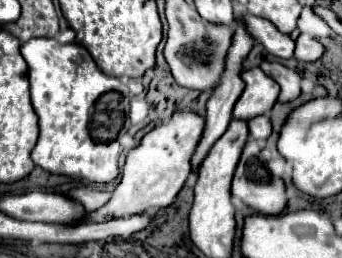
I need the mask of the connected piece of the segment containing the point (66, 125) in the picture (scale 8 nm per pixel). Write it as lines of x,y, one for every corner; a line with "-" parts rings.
31,39
21,45
21,53
29,65
31,101
33,101
33,109
39,117
39,129
41,129
39,141
31,153
31,159
35,161
35,165
39,165
41,169
45,169
49,173
79,177
79,179
87,179
91,183
113,181
119,175
117,159
121,153
121,149
113,149
113,147
121,147
121,145
105,145
105,143
93,141
89,135
89,121
91,121
91,109
103,93
119,91
119,93
127,95
129,93
127,85
123,85
123,81
117,77
109,77
109,75
101,73
101,69
95,65
95,61
87,53
87,49
81,47
79,43
61,45
55,39

